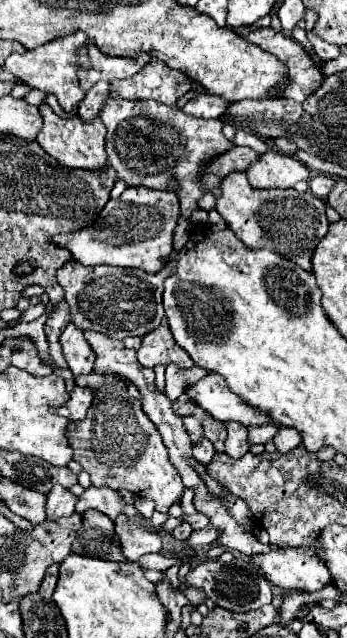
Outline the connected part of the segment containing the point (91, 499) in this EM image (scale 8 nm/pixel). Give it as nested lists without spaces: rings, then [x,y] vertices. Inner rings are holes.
[[[90,486],[84,490],[84,494],[78,498],[76,504],[76,512],[84,512],[84,510],[98,510],[102,514],[108,514],[112,520],[116,520],[116,516],[121,513],[138,514],[138,510],[134,505],[128,505],[118,492],[114,492],[110,486]]]

